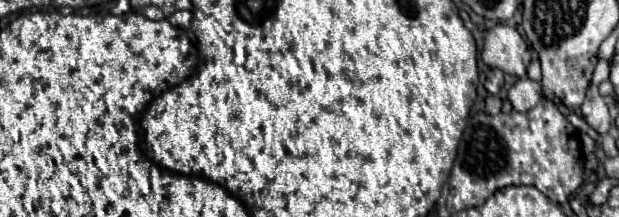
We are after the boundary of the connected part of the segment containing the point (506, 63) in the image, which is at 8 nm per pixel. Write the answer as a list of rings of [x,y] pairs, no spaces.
[[[499,23],[485,33],[481,59],[487,67],[497,67],[503,73],[525,77],[527,65],[531,63],[531,53],[517,29]]]

